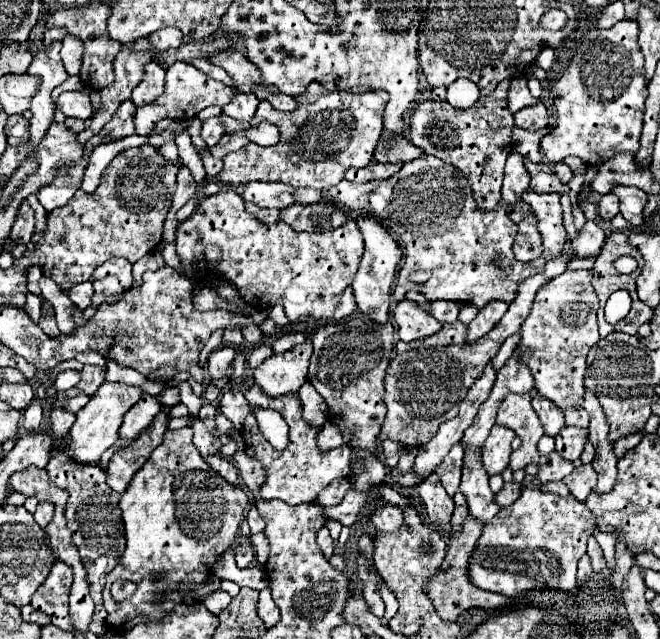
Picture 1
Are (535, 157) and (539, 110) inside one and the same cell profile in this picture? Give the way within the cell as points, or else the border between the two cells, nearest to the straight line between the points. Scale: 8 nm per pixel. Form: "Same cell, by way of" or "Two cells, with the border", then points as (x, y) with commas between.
Two cells, with the border (515, 126), (528, 131), (539, 131), (544, 129), (545, 127), (548, 127), (551, 124)

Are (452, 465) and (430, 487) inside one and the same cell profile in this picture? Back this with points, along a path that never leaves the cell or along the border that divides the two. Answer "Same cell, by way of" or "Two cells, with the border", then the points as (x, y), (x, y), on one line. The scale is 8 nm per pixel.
Two cells, with the border (436, 472), (440, 476), (440, 481), (442, 482), (443, 488), (446, 490), (446, 493), (453, 498)

